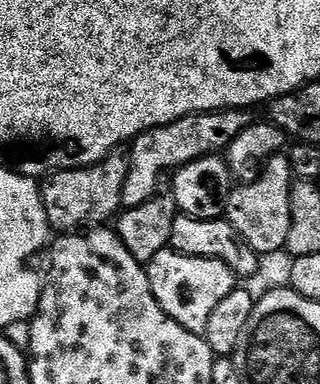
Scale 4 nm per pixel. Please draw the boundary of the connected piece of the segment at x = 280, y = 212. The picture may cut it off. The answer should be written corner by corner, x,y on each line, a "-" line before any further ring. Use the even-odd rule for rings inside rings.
284,154
271,156
261,168
264,169
261,172
259,169
255,178
233,187
227,202
224,203
224,216
228,224
234,226
234,230
238,230
238,234
244,239
246,246
250,246
250,250
254,250
261,258
267,258
271,252
278,252
278,254
284,252
286,234
290,232
290,190
294,177
288,157

